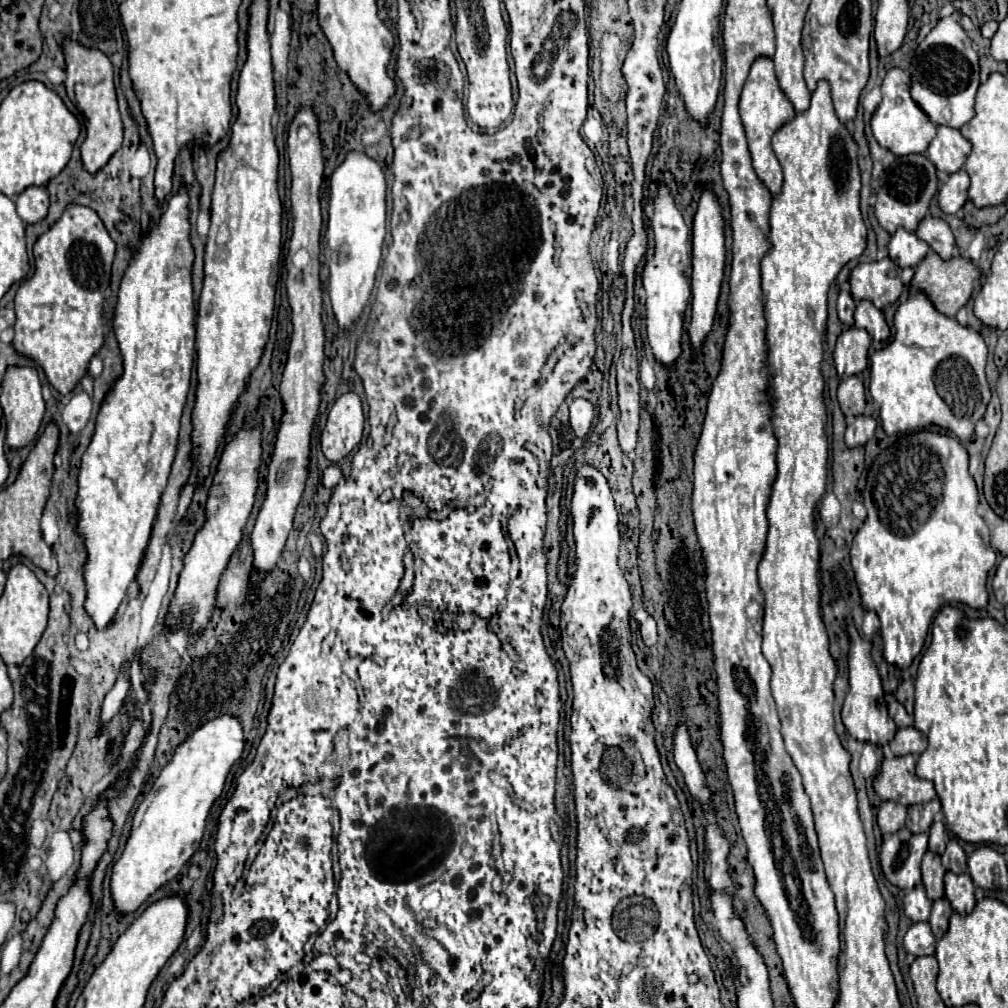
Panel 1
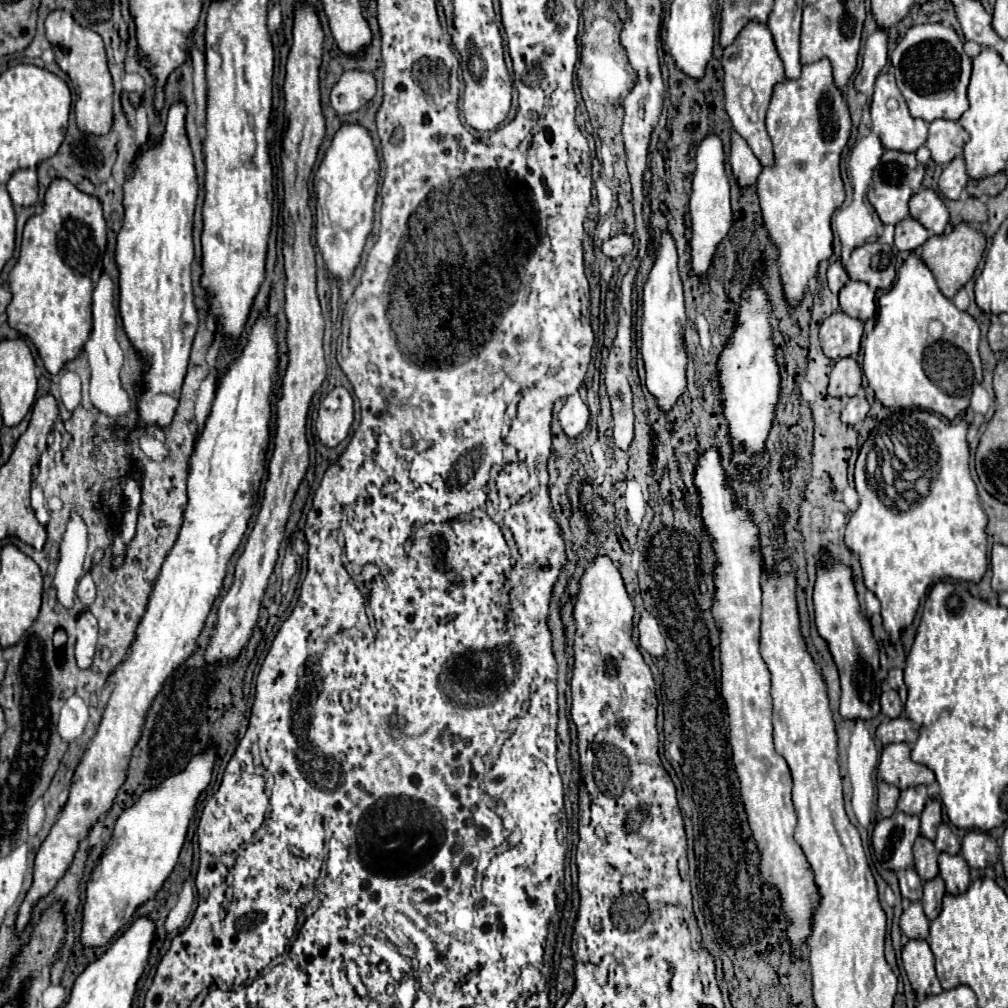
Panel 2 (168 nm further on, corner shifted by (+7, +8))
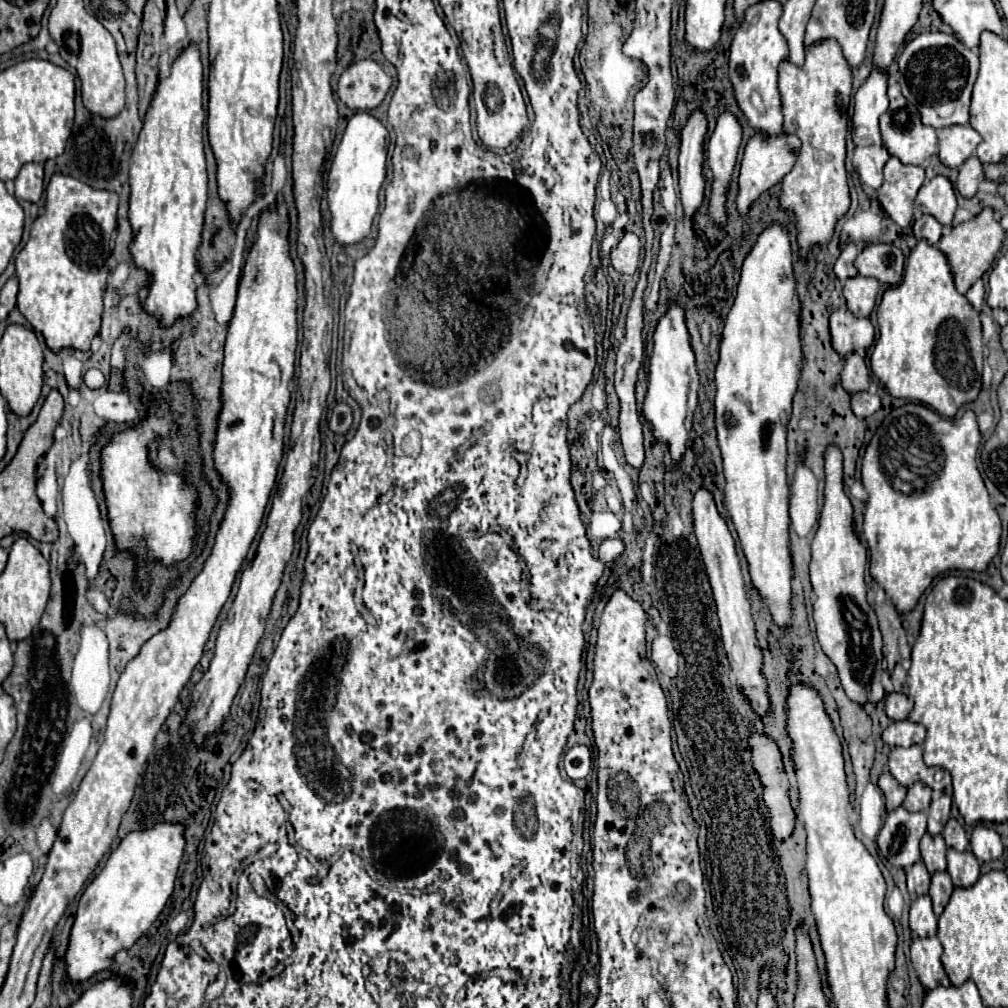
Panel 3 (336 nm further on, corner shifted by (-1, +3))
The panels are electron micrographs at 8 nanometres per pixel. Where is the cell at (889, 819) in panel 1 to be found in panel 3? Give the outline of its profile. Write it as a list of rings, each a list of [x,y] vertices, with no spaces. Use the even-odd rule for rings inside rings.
[[[882,773],[880,775],[880,781],[878,781],[878,787],[884,791],[884,797],[886,797],[886,809],[892,811],[892,809],[898,809],[906,797],[906,787],[900,785],[890,773]]]

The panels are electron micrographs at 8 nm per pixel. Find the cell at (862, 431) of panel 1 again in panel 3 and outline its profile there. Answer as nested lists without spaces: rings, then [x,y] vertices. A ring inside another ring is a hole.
[[[868,391],[852,395],[852,411],[856,413],[856,417],[866,419],[866,417],[874,415],[878,409],[880,409],[880,397],[878,395],[868,393]]]

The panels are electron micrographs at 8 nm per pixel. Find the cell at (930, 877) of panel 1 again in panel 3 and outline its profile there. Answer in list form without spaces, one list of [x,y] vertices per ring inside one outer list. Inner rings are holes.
[[[926,833],[920,841],[920,853],[930,875],[934,875],[936,871],[946,871],[946,845],[942,835],[934,837]]]

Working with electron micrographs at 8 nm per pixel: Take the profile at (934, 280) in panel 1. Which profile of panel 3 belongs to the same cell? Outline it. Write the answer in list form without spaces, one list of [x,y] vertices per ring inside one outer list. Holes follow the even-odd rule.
[[[984,209],[982,213],[978,213],[974,219],[970,221],[964,221],[956,227],[952,227],[950,233],[944,233],[940,243],[938,243],[938,249],[946,255],[948,263],[950,263],[950,269],[952,269],[952,275],[954,275],[954,285],[956,289],[964,295],[984,273],[986,269],[992,265],[996,253],[1000,251],[1002,247],[1002,241],[1004,241],[1004,231],[994,215],[992,209]]]

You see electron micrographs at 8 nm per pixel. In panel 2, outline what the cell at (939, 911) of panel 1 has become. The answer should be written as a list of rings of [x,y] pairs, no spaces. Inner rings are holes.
[[[936,876],[934,880],[924,882],[924,896],[922,896],[922,906],[924,906],[924,914],[928,916],[928,920],[934,920],[940,914],[942,908],[942,898],[944,898],[944,880],[940,876]]]

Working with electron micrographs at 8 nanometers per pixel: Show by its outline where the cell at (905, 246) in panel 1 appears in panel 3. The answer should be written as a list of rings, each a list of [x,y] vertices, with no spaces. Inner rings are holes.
[[[922,215],[920,219],[914,221],[912,233],[914,233],[916,241],[926,239],[930,245],[936,245],[942,237],[942,225],[932,215]]]

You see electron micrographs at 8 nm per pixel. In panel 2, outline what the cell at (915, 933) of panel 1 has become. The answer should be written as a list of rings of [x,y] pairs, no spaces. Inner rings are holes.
[[[910,902],[900,918],[900,928],[908,938],[928,938],[930,922],[924,916],[920,902]]]

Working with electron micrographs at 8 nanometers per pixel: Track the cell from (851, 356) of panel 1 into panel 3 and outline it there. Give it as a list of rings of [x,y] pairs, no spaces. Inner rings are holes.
[[[836,309],[830,315],[832,347],[840,357],[848,353],[866,351],[874,341],[874,327],[870,319],[858,319],[848,309]]]

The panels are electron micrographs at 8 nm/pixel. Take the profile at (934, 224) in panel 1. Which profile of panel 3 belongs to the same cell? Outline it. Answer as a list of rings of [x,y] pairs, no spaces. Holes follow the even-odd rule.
[[[934,177],[926,185],[922,185],[914,203],[916,203],[916,209],[920,209],[922,213],[936,217],[940,225],[944,227],[952,225],[952,219],[956,213],[956,195],[950,179]]]

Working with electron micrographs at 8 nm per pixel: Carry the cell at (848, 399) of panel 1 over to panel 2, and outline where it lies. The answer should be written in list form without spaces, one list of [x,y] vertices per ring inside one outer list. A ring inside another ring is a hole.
[[[840,358],[832,366],[830,372],[830,386],[828,392],[836,398],[846,400],[848,396],[854,396],[860,392],[862,386],[862,370],[854,358]]]

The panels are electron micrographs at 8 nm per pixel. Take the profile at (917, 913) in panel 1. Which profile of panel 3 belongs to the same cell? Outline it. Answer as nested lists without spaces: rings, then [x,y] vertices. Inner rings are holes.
[[[918,861],[908,869],[908,893],[922,897],[928,893],[928,887],[930,887],[930,875],[926,873],[924,863]]]

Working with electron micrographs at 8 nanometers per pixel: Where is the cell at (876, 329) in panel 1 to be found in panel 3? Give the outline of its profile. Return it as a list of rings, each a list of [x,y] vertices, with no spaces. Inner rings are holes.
[[[852,277],[844,283],[844,297],[848,303],[848,309],[856,317],[870,317],[874,305],[876,305],[876,295],[878,295],[880,283],[876,279],[868,277]]]

